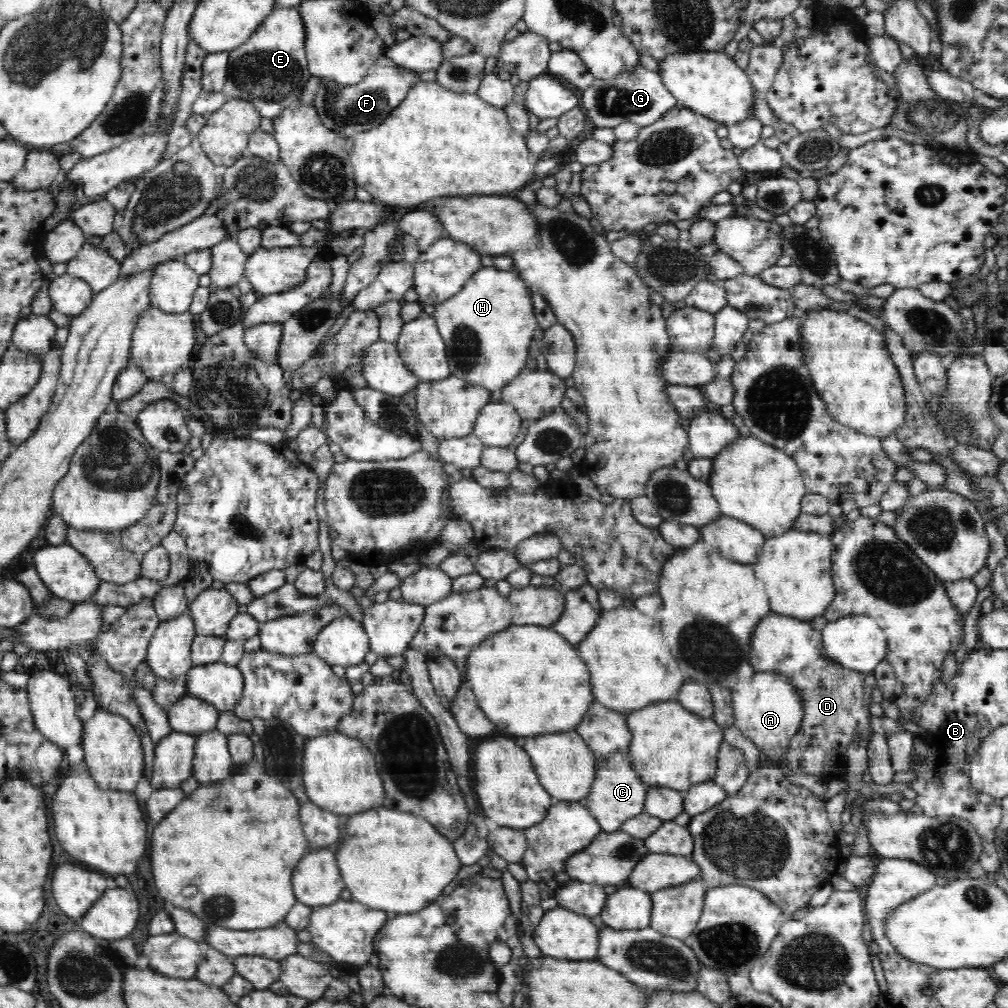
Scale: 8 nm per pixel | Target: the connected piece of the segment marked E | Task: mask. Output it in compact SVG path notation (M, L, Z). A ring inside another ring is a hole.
M297 7L276 8L256 28L248 41L229 52L227 77L222 92L228 98L252 103L268 118L280 118L284 108L298 108L300 94L311 78L306 58L306 29Z

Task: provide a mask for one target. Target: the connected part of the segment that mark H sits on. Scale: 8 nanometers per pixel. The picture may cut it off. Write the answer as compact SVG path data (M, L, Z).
M481 265L480 269L471 278L468 278L467 282L464 282L460 293L434 306L435 311L432 316L436 319L439 333L445 342L452 376L492 393L504 389L524 368L530 366L528 361L530 342L534 338L536 326L539 325L531 299L533 292L534 290L527 287L515 271L506 272Z

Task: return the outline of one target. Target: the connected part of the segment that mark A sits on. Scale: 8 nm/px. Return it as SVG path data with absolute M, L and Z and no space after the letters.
M758 673L742 680L731 690L735 727L761 750L763 757L778 763L798 732L803 718L800 697L785 676L780 673Z

